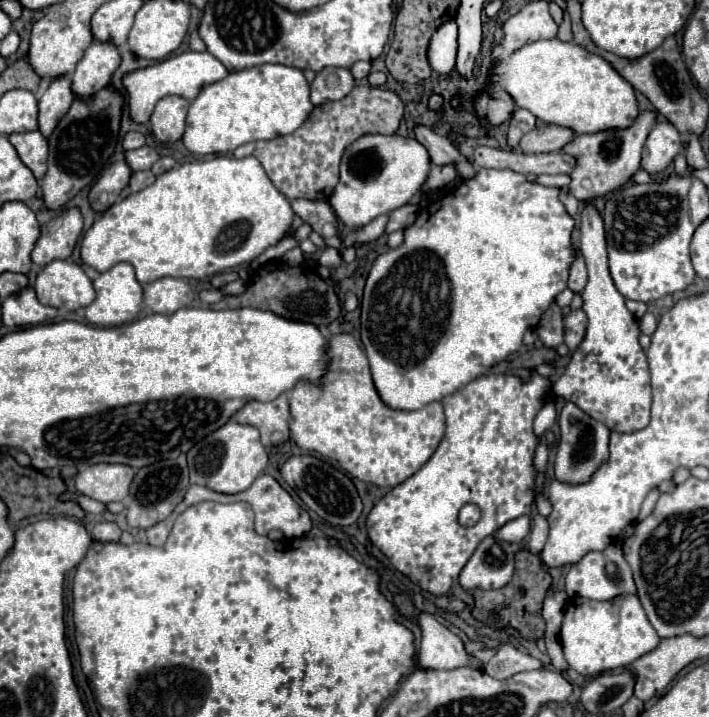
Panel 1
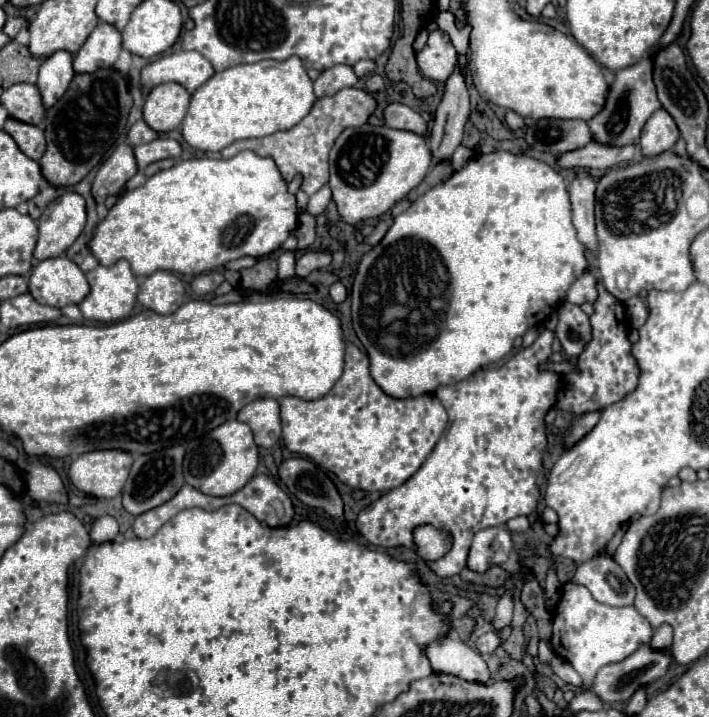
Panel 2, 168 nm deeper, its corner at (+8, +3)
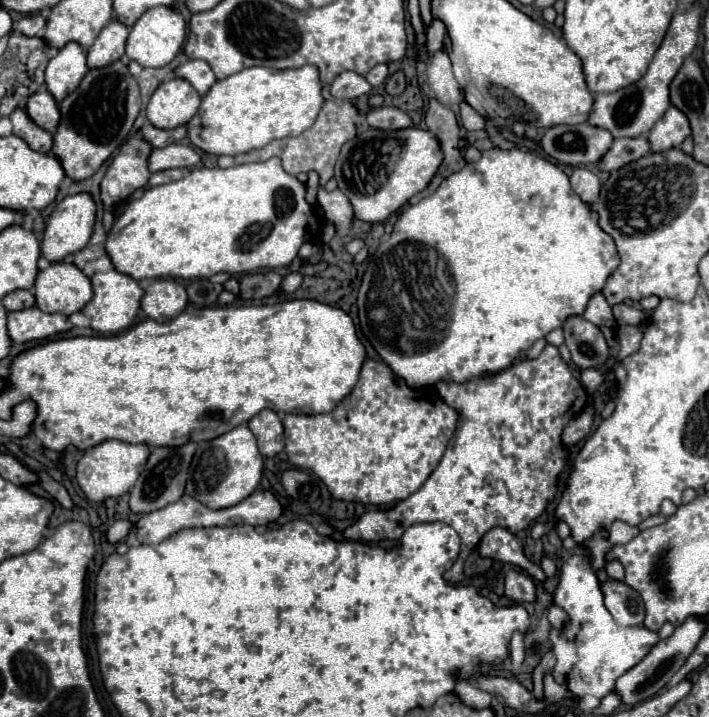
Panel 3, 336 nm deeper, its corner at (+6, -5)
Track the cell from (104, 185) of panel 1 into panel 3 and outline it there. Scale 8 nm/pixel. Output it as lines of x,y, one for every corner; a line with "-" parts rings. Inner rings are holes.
131,137
121,145
100,185
100,197
106,210
114,210
135,189
147,186
151,151
153,147
143,137

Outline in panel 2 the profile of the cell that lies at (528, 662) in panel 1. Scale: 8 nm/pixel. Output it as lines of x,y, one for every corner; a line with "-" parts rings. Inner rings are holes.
505,593
505,595
499,599
497,613
495,613
495,619
493,619
493,627
495,627
495,631
503,631
503,629
511,623
511,615
513,615
511,593

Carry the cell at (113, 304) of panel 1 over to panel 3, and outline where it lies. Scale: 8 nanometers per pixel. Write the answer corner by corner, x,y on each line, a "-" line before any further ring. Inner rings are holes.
107,271
107,273
95,273
91,277
91,289
93,285
93,299
83,307
83,313
87,317
91,317
91,329
99,331
99,333
121,333
123,329
127,329
137,315
139,309
139,301
143,297
143,289
139,287
139,283
119,271

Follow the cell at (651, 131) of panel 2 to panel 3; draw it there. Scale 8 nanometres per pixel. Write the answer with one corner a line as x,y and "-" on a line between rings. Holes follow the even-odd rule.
669,107
665,115
653,125
647,139
651,143
653,151
667,151
673,147
679,147
687,137
691,135
689,119
683,111
677,111
677,107

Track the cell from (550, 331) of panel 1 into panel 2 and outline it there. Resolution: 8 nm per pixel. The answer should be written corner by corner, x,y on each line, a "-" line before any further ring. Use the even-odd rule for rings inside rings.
543,329
531,347
513,355
505,365
479,369
475,375
455,385
437,389
437,397
449,415
449,427
415,475
411,475
403,485
373,501
373,509
369,505
359,513
357,529
371,545
385,549
415,549
413,531
421,525
433,525
451,535
451,549
441,559
429,561
427,565
437,577
451,577
463,571
471,539
479,529
503,525
511,517
533,513
539,501
539,491
535,491
535,477
541,471
543,451
547,445
543,415
555,405
555,395
561,387
561,377
557,373
543,373
537,369
537,365
549,357
551,341
553,331

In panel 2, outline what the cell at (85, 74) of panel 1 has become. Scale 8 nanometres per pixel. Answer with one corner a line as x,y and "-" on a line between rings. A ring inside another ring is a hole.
99,23
87,37
79,53
75,53
73,69
77,73
99,71
99,67
111,67
121,53
121,33
109,25

